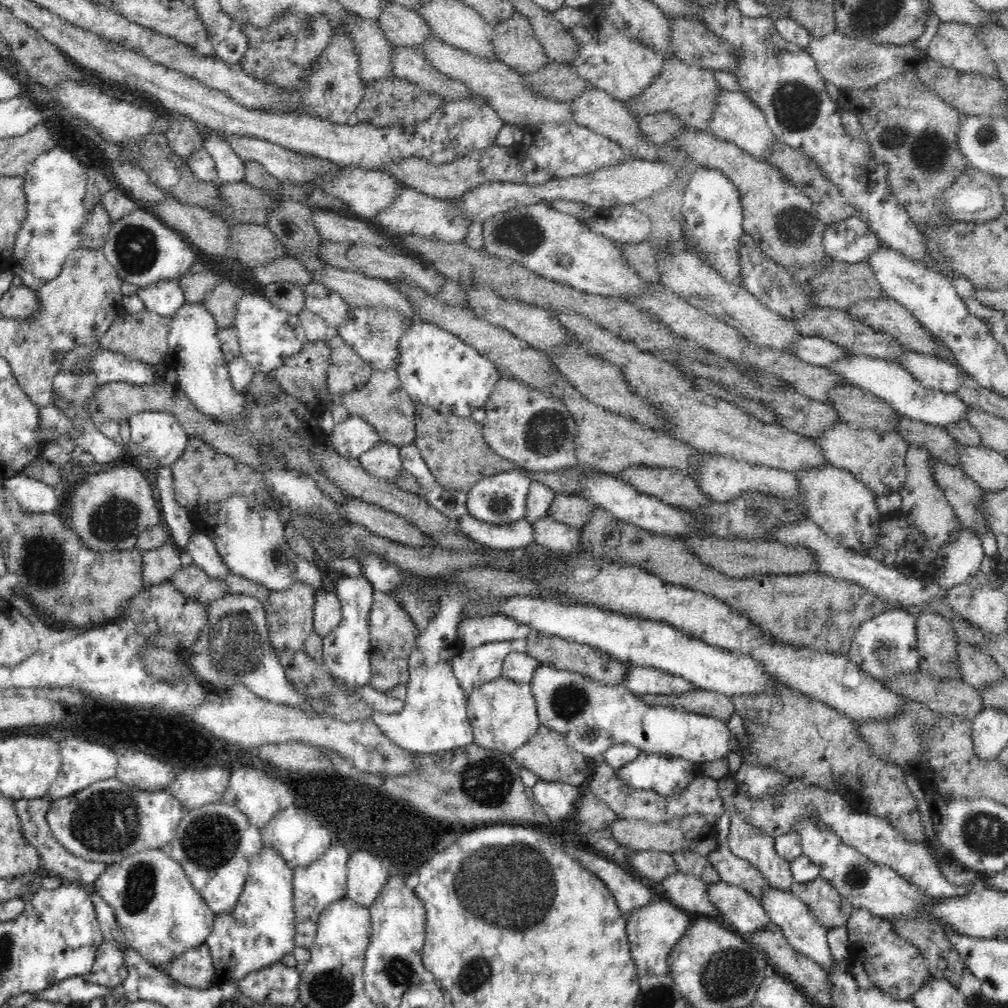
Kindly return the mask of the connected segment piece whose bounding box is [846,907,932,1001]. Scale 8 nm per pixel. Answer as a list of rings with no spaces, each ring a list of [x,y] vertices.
[[[854,907],[851,913],[852,916],[846,924],[849,936],[849,952],[856,952],[862,958],[863,968],[866,969],[870,980],[884,993],[898,1000],[912,1000],[913,994],[920,991],[928,979],[932,979],[922,953],[912,943],[898,935],[888,919],[874,916],[870,911],[863,908]]]

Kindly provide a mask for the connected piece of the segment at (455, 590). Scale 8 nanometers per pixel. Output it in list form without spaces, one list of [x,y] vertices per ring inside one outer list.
[[[443,585],[440,589],[424,591],[426,597],[436,595],[436,605],[438,612],[430,618],[428,630],[418,636],[415,650],[409,654],[407,695],[402,712],[389,715],[380,711],[373,711],[374,722],[386,737],[390,738],[395,745],[404,748],[411,753],[428,755],[440,751],[451,751],[455,748],[468,746],[473,743],[473,728],[467,720],[467,696],[464,689],[460,686],[458,679],[454,676],[451,667],[452,659],[464,650],[461,639],[457,635],[458,625],[464,621],[463,612],[471,605],[471,594],[473,592],[464,585]]]

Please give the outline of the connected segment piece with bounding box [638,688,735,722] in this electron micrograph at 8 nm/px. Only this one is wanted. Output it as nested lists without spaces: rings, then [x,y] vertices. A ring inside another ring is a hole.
[[[696,688],[680,695],[646,694],[638,696],[638,699],[652,706],[677,707],[686,712],[698,713],[700,716],[716,716],[718,720],[725,722],[735,713],[732,698],[712,690]]]

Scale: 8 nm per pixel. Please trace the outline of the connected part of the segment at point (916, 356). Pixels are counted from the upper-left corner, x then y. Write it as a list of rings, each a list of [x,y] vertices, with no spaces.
[[[903,348],[903,358],[900,361],[903,368],[925,388],[956,395],[963,384],[959,368],[942,358],[936,359]]]

